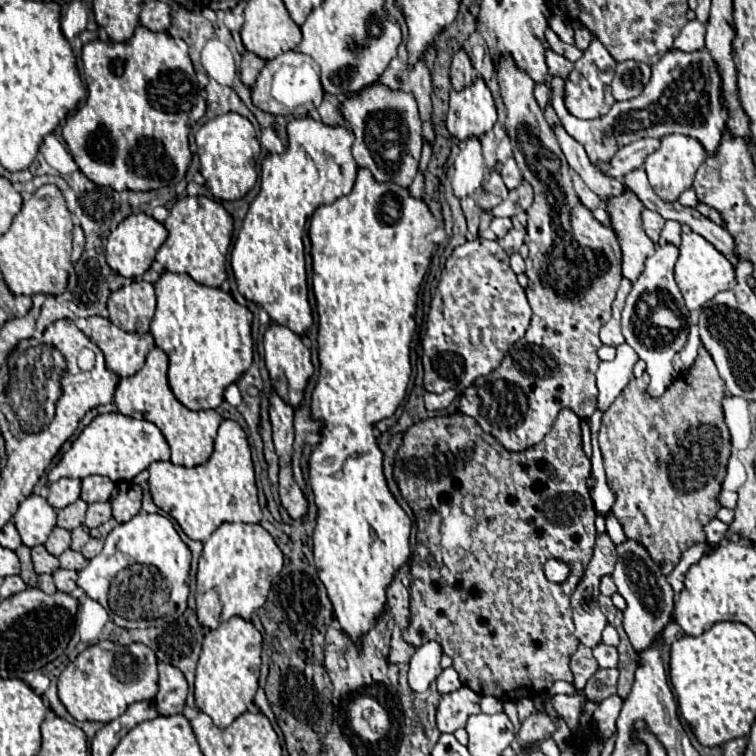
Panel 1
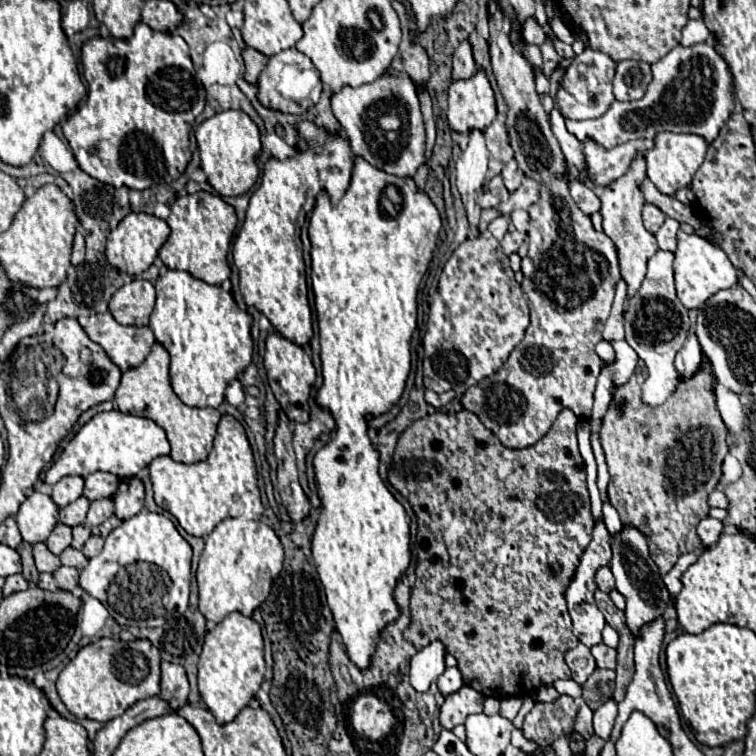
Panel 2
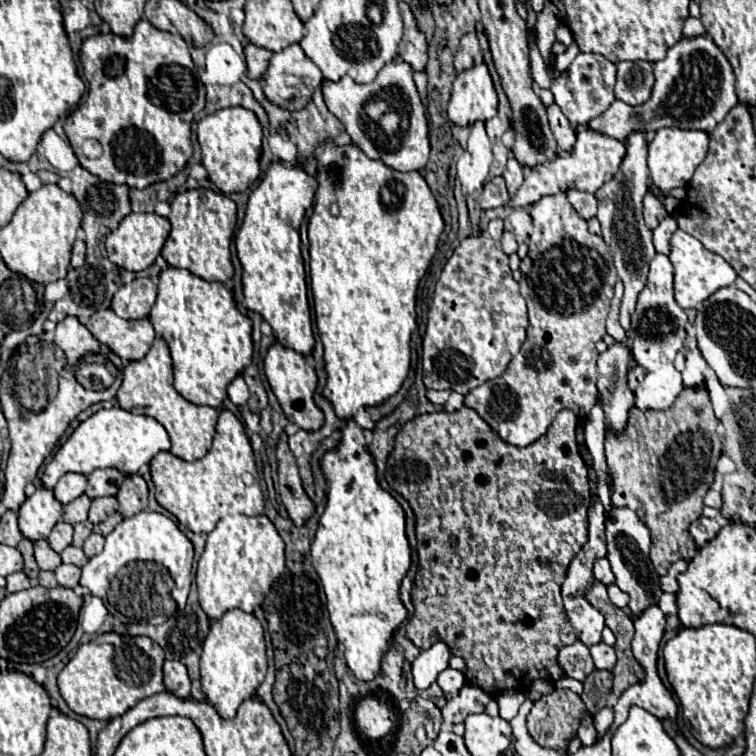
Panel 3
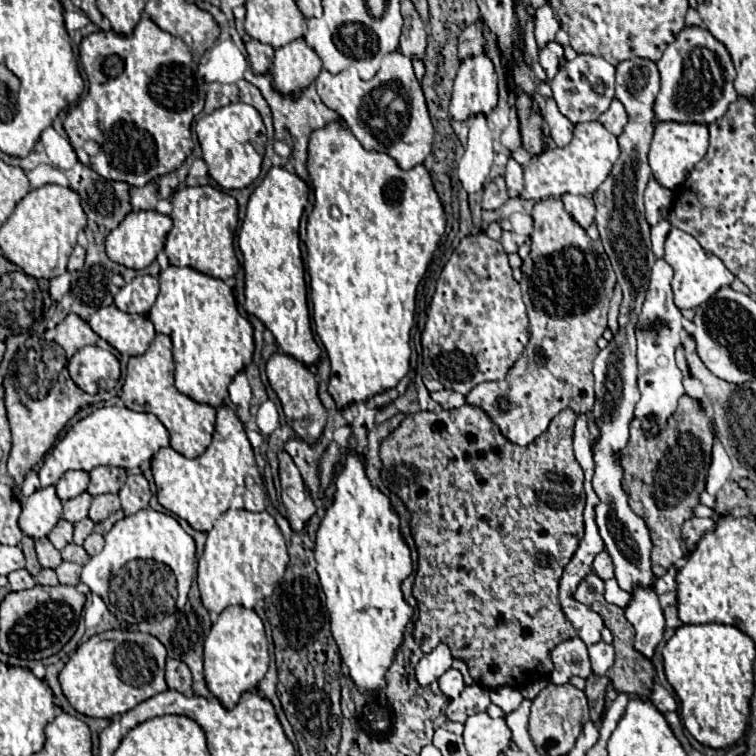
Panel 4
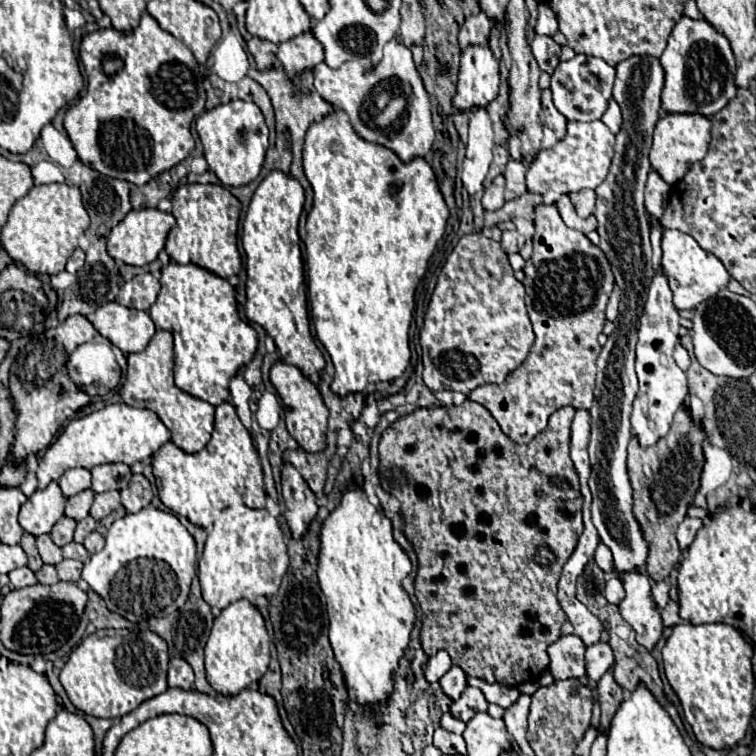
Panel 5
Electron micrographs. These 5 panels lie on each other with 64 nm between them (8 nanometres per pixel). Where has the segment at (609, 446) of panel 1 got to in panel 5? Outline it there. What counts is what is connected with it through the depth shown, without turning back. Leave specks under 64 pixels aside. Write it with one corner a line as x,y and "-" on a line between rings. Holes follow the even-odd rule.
680,406
674,414
670,434
660,438
654,446
638,446
638,438
632,436
628,444
628,476
634,490
634,516
642,526
646,540
650,542
646,572
652,580
664,580
680,558
676,540
676,528
684,520
692,506
694,494
700,488
700,474
704,468
704,440
706,432
698,420
694,420
686,406

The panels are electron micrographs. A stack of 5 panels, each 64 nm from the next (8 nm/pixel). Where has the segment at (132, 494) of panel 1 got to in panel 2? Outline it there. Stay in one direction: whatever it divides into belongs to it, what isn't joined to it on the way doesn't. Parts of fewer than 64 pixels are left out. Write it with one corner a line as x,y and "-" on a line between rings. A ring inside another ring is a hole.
138,478
122,480
116,494
112,496
114,500
114,514
118,520
128,520
136,516
142,506
144,506
144,484

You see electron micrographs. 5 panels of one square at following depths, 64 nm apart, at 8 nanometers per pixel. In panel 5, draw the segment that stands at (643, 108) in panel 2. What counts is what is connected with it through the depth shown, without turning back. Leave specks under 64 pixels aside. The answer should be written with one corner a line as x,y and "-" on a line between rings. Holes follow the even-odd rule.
684,16
672,30
660,64
664,68
662,114
706,114
706,118
712,118
736,94
732,48
706,20
690,20
-
610,100
610,106
608,106
606,114
602,116
602,122
604,122
614,134
620,132
620,128
622,128
622,112
620,112
620,106
618,106
616,100

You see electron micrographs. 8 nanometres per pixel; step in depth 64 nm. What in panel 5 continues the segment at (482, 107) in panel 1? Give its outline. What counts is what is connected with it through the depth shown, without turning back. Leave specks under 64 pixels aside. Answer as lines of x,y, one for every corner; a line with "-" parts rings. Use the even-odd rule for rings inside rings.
468,46
460,58
458,86
452,106
466,112
478,106
488,106
498,94
500,74
498,62
488,46

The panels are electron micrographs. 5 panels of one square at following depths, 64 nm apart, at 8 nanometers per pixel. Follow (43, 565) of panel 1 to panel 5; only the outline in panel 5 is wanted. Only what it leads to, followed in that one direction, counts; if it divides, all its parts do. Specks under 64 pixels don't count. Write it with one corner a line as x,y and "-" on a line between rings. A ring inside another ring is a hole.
38,536
36,538
36,546
38,546
38,552
40,552
40,558
44,564
52,564
56,566
58,562
62,562
62,550
50,540
50,536

